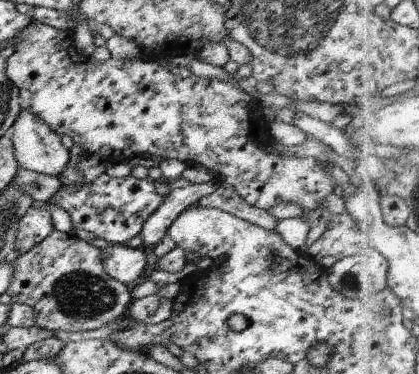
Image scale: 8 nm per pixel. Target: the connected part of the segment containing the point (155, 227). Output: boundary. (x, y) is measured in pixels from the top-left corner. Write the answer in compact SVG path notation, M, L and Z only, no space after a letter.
M214 178L203 184L189 184L184 188L174 188L164 194L162 203L147 217L139 231L142 247L152 249L168 231L171 221L188 205L196 203L203 195L215 191L221 182Z

